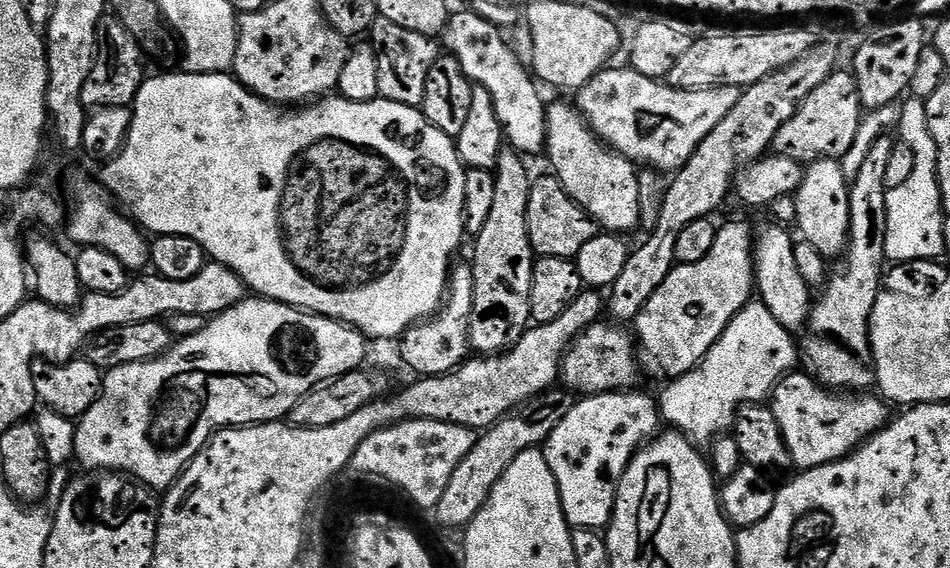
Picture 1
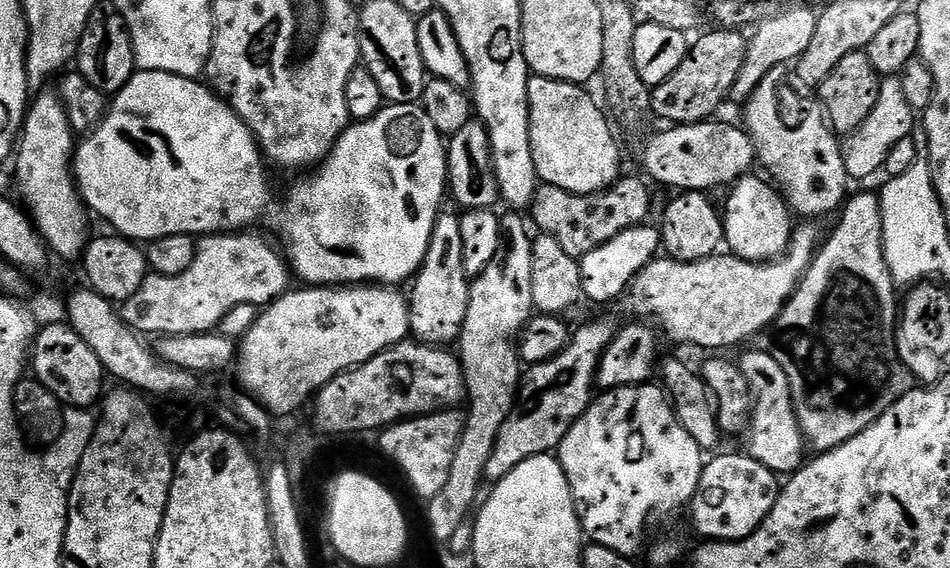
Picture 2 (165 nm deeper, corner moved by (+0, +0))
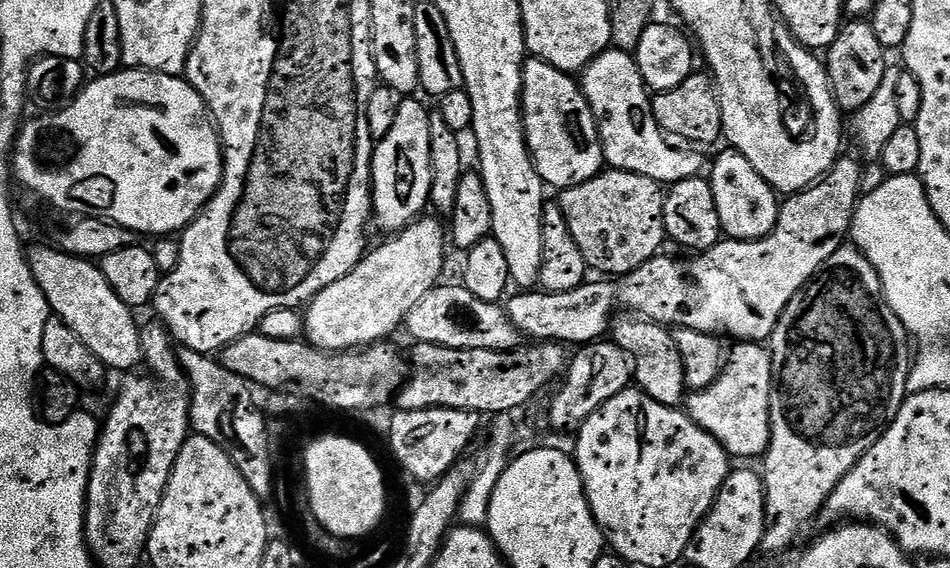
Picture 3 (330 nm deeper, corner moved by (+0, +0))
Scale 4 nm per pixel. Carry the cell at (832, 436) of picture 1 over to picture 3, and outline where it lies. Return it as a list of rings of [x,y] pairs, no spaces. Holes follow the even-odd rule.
[[[736,342],[733,348],[727,349],[722,360],[722,367],[716,381],[709,388],[693,391],[686,400],[688,417],[699,428],[706,430],[724,449],[729,457],[740,459],[740,462],[752,462],[755,458],[763,457],[768,451],[768,443],[772,437],[772,419],[770,418],[770,402],[772,401],[772,353],[760,342]]]

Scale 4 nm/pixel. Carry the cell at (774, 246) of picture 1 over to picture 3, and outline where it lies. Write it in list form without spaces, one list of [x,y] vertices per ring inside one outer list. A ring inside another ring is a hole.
[[[727,151],[717,154],[710,175],[714,206],[718,206],[723,235],[733,240],[761,240],[776,229],[776,219],[780,217],[778,193],[765,182],[762,174],[758,174],[758,170],[754,170],[754,166],[750,166],[750,162],[746,162],[741,152]]]

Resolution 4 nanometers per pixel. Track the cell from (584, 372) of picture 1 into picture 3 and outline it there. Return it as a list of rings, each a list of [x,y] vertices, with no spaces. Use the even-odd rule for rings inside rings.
[[[441,282],[410,310],[406,321],[406,329],[418,344],[433,344],[447,348],[465,348],[466,350],[494,350],[495,352],[511,352],[521,347],[522,337],[507,311],[499,303],[482,302],[482,298],[474,298],[463,283],[447,284]]]

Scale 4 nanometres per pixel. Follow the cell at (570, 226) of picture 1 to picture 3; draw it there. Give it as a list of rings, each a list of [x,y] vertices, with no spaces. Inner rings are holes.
[[[617,168],[602,170],[594,178],[582,182],[573,188],[565,188],[559,193],[558,203],[562,214],[566,218],[566,226],[570,226],[570,234],[574,234],[574,242],[582,252],[582,258],[589,269],[596,268],[608,278],[625,276],[642,262],[654,258],[666,244],[664,231],[664,198],[666,192],[662,185],[654,178],[646,178],[642,174],[623,172]]]

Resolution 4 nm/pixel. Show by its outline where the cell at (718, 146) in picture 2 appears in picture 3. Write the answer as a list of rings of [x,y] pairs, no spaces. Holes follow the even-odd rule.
[[[619,50],[603,52],[601,56],[595,56],[589,62],[588,67],[583,69],[583,76],[582,91],[596,119],[596,128],[600,132],[600,144],[604,147],[604,159],[609,169],[617,168],[623,172],[642,174],[646,178],[654,178],[662,186],[671,186],[680,180],[701,175],[700,167],[703,166],[704,160],[696,153],[699,151],[683,152],[682,149],[668,144],[672,142],[654,118],[650,92],[644,86],[644,79],[638,70],[633,53]]]

